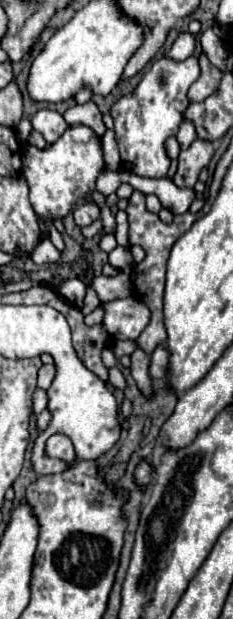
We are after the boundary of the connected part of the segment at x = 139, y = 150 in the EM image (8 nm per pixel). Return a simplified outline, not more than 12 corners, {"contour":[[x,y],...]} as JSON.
{"contour":[[195,56],[159,58],[111,116],[125,170],[165,178],[199,78]]}

